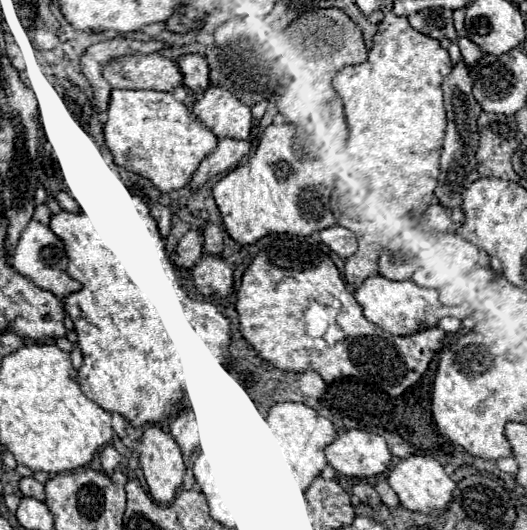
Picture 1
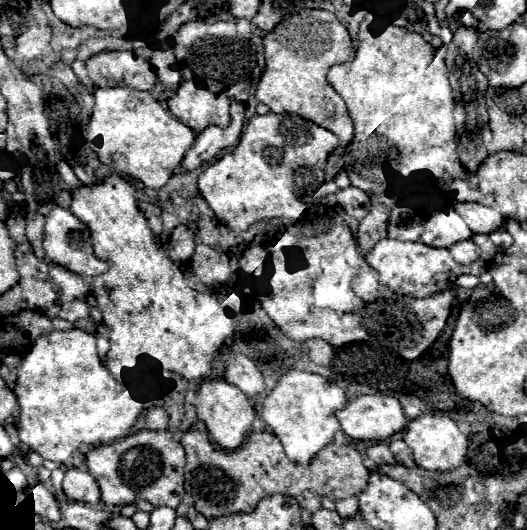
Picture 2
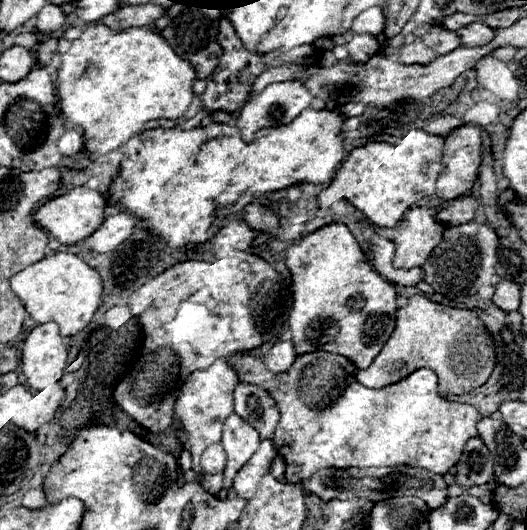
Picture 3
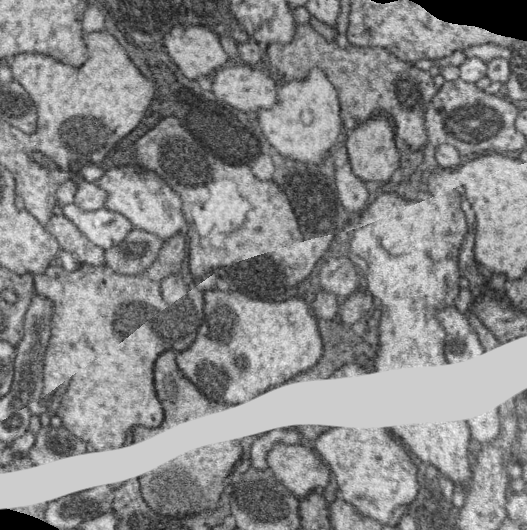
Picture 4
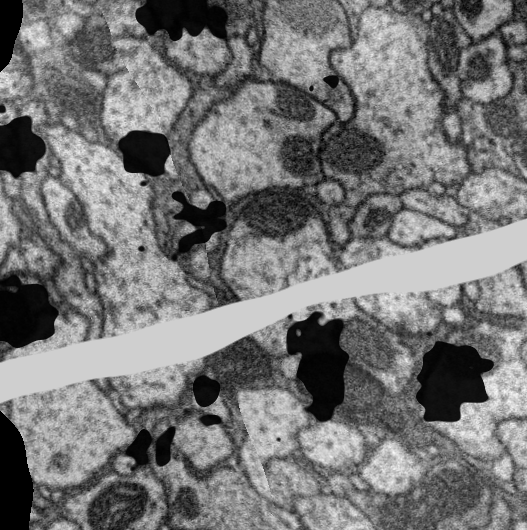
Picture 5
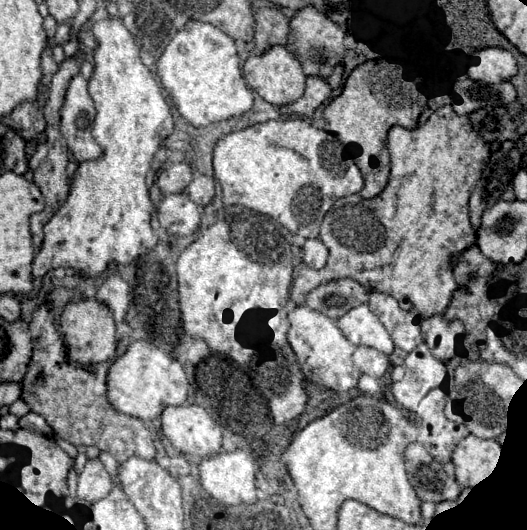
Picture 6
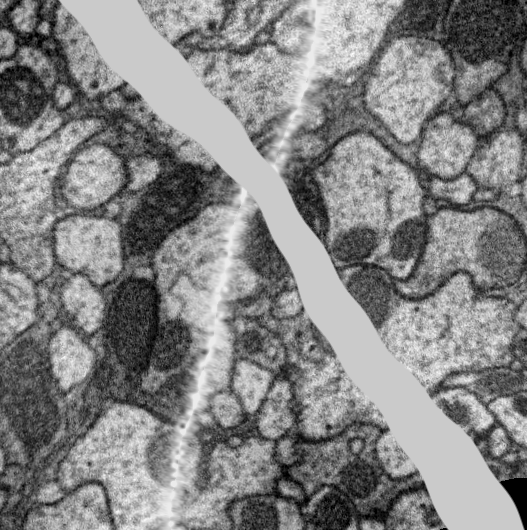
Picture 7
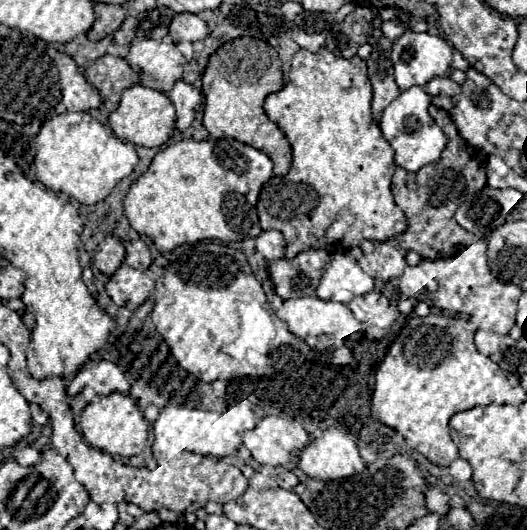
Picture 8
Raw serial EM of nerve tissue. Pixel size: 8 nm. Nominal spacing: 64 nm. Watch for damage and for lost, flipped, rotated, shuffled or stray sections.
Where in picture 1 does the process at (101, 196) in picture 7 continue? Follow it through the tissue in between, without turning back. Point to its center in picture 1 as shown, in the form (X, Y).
(163, 469)

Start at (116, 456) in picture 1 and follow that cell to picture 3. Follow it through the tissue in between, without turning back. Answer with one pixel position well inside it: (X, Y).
(70, 142)

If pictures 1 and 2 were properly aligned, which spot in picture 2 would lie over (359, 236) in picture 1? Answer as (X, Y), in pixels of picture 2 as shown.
(370, 198)

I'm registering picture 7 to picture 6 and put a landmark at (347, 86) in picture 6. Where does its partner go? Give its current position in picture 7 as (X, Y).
(475, 211)

